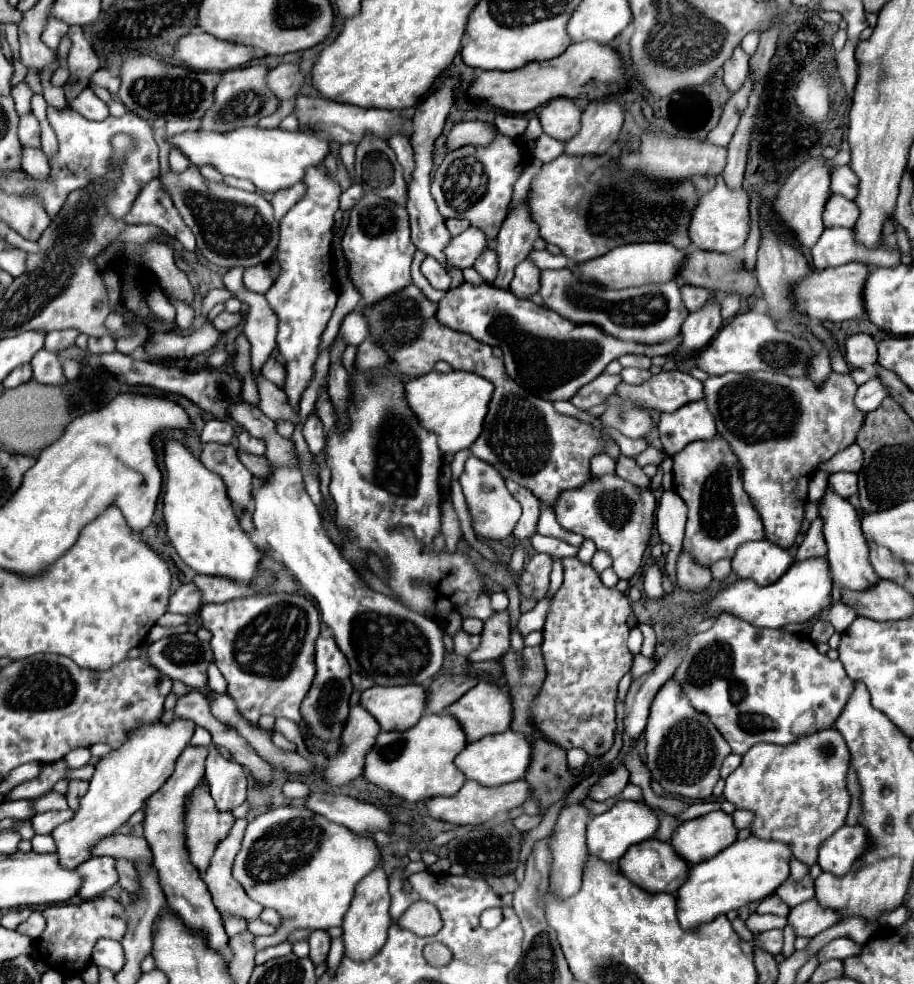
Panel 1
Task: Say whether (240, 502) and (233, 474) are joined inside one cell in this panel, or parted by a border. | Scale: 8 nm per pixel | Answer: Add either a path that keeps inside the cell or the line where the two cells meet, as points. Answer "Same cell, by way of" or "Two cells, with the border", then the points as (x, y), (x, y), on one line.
Same cell, by way of (241, 488)

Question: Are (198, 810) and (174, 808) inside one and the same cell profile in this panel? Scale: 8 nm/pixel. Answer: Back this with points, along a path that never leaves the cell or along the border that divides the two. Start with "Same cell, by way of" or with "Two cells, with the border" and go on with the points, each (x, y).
Two cells, with the border (188, 804), (185, 809), (184, 818), (185, 845), (189, 852), (190, 862), (199, 870), (199, 873), (201, 873), (202, 875)

